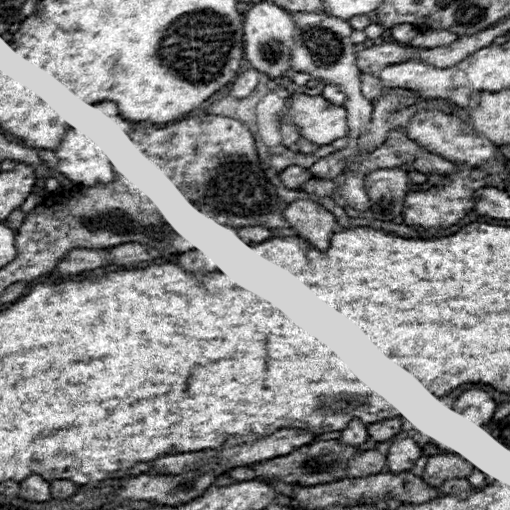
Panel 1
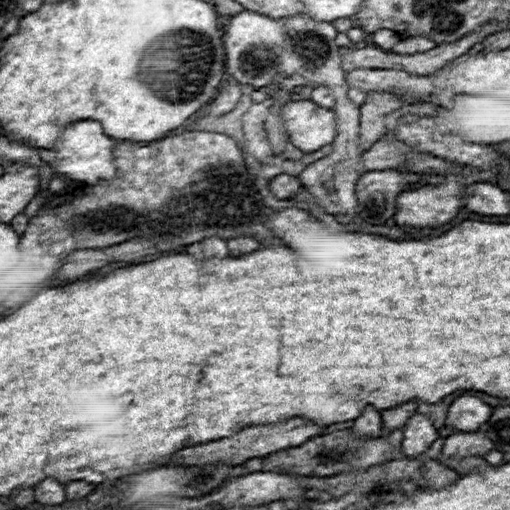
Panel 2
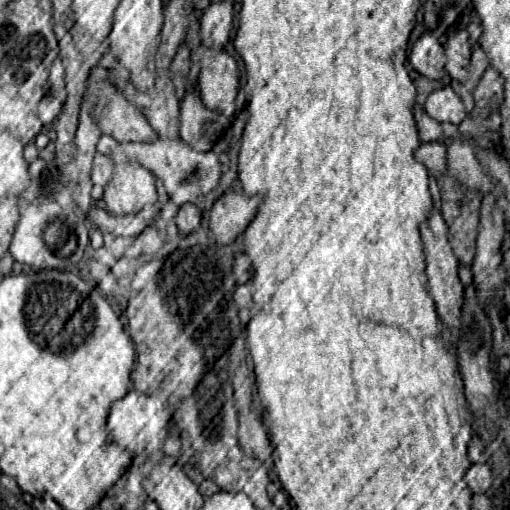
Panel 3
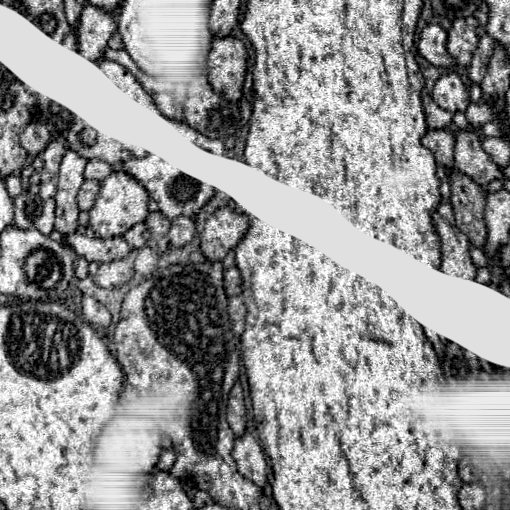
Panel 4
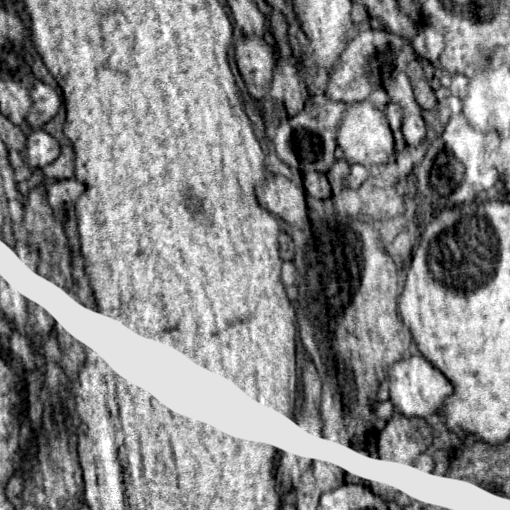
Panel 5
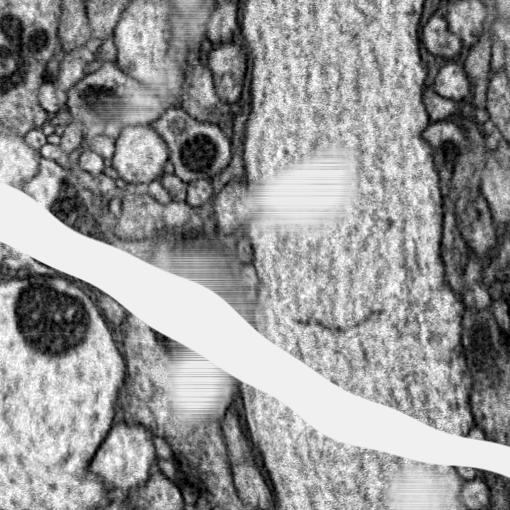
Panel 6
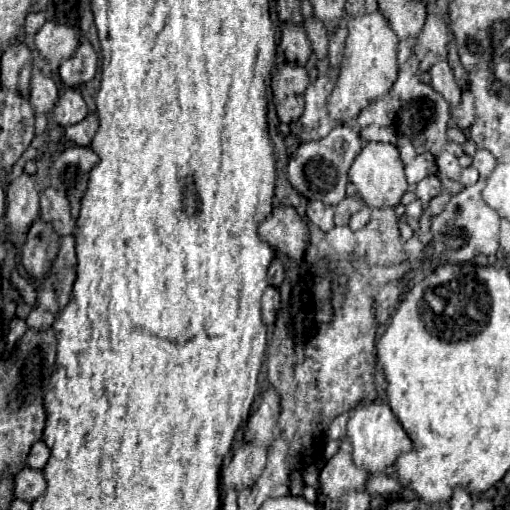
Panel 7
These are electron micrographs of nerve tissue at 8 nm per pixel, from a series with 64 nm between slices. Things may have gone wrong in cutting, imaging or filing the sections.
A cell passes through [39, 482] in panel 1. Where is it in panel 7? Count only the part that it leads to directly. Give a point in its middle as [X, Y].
[28, 486]

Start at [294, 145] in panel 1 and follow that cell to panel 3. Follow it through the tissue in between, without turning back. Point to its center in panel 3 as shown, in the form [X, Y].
[120, 226]

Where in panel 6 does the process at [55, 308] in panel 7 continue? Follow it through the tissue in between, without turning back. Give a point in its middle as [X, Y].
[473, 273]

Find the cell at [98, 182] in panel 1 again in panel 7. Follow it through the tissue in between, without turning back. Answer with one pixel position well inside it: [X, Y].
[377, 440]

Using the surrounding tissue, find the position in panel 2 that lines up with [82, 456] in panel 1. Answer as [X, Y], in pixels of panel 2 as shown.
[96, 455]

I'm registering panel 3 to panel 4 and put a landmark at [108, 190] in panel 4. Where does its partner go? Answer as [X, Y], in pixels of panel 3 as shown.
[119, 168]

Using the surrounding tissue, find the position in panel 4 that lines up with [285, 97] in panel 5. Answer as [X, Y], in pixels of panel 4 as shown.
[204, 109]

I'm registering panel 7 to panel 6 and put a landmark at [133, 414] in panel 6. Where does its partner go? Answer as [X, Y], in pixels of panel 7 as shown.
[366, 392]

